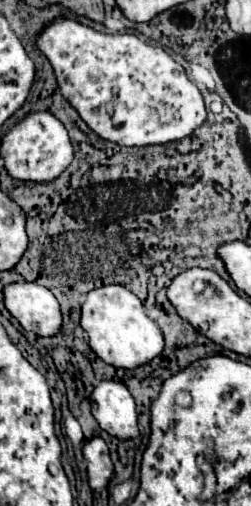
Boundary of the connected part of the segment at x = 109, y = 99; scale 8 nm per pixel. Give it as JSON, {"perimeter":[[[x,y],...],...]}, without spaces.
{"perimeter":[[[58,17],[38,33],[36,45],[50,61],[62,97],[78,111],[80,119],[106,141],[114,141],[122,147],[170,143],[188,137],[206,119],[202,95],[186,77],[182,65],[176,63],[162,47],[148,45],[136,35],[106,35],[74,19]]]}

